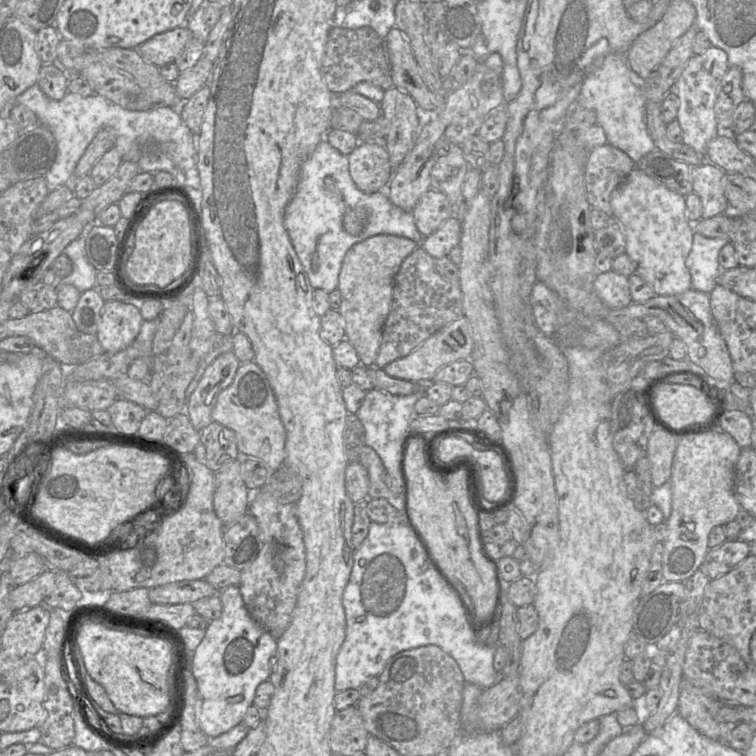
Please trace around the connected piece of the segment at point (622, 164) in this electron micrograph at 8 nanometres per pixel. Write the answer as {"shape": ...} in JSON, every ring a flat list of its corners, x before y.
{"shape":[[608,143,589,151,584,186,590,206,612,217,610,195,634,168,635,163,627,154]]}

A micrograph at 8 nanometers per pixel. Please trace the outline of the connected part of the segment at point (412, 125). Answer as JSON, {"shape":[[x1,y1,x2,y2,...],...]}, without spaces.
{"shape":[[393,86,384,92,380,102,382,115,388,120,385,147,393,170,404,161,420,132,415,100,406,92]]}

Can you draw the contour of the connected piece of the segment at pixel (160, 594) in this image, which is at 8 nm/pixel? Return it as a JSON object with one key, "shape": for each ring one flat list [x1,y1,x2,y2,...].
{"shape":[[206,579,184,580,149,589,149,599,152,604,194,603,214,595,219,595,219,590]]}

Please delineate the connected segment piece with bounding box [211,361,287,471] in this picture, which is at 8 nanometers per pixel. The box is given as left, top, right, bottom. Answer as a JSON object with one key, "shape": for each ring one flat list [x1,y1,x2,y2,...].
{"shape":[[254,361,240,363,232,383,219,393,211,417,214,422,235,433,236,444,242,457,259,459,271,471,277,470,285,463,286,430,269,381]]}

